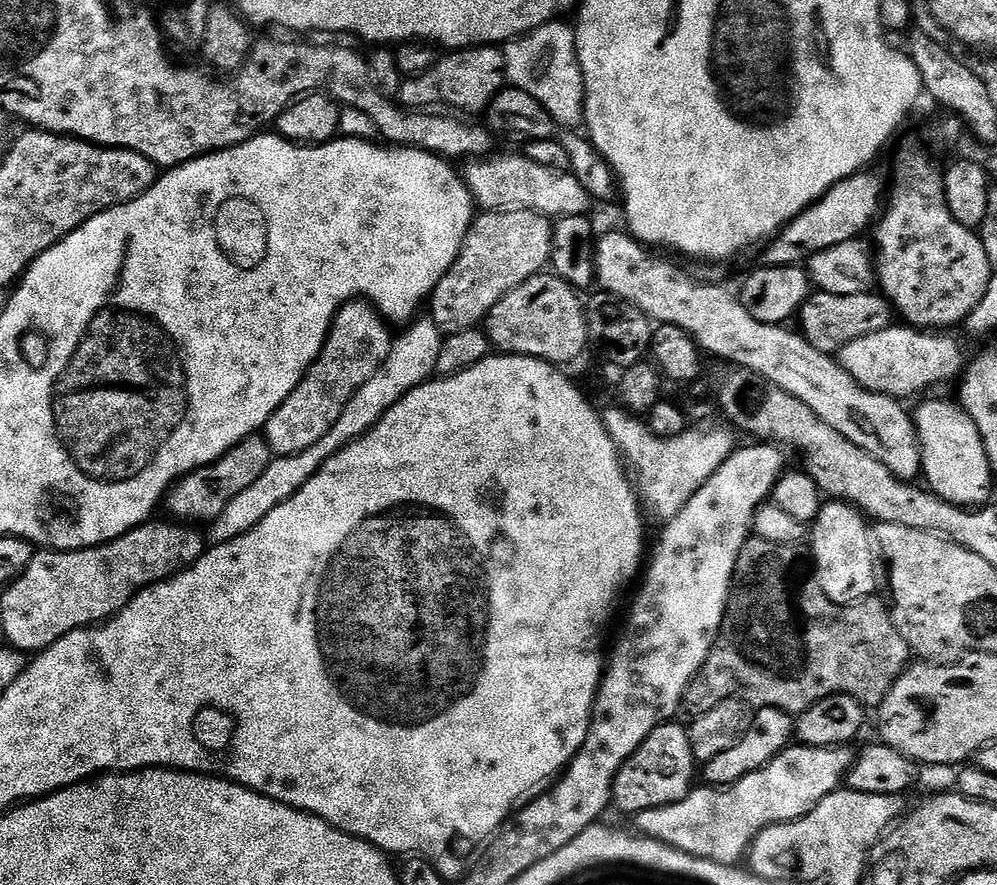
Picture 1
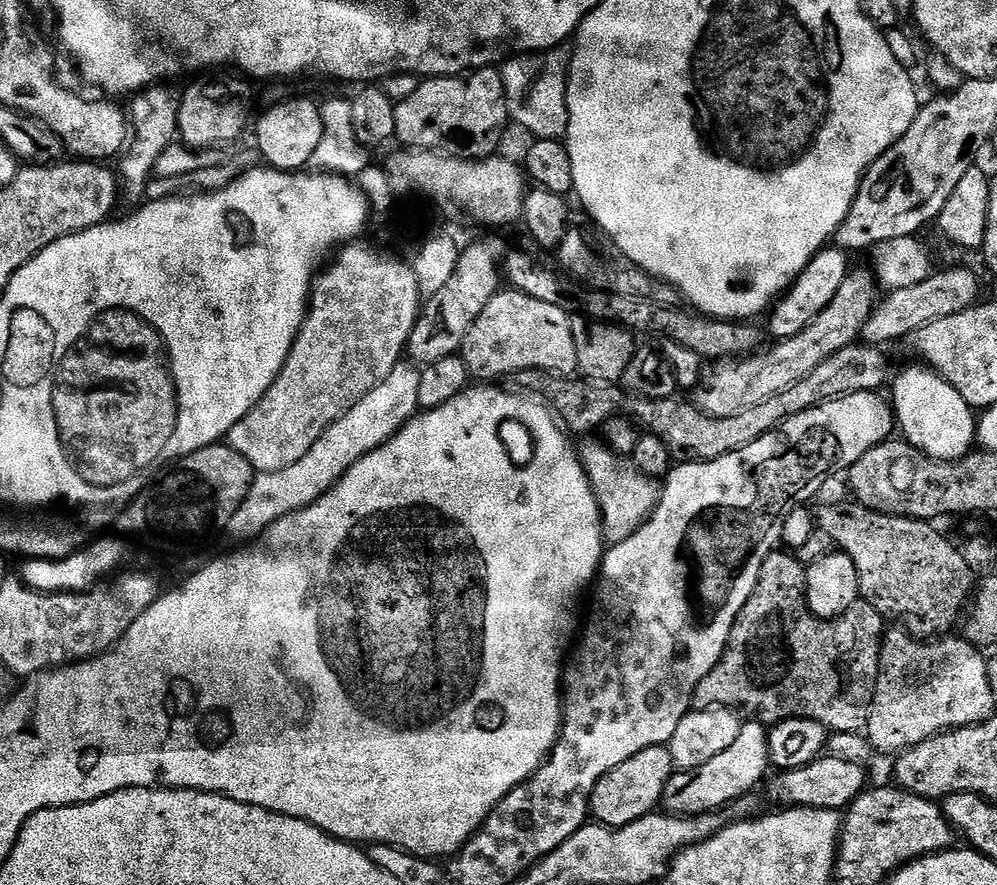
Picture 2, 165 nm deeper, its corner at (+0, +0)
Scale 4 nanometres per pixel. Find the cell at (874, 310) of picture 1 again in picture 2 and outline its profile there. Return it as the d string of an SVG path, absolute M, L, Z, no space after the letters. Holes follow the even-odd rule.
M948 268L945 272L933 271L926 282L918 282L918 286L905 286L902 290L888 292L877 303L872 316L865 322L862 340L866 344L888 346L891 340L900 340L903 336L911 337L918 329L930 322L938 322L938 318L950 318L954 314L962 314L973 307L981 299L980 280L968 268Z

